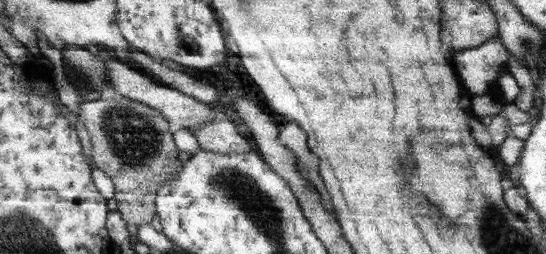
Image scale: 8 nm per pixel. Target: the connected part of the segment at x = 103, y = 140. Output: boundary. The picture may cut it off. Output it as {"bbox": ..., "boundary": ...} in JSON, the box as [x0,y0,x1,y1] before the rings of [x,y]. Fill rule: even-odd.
{"bbox":[80,97,184,227],"boundary":[[[100,97],[98,101],[84,101],[80,105],[80,123],[86,127],[88,135],[90,135],[90,143],[92,143],[92,157],[96,161],[96,165],[112,179],[114,187],[116,187],[116,203],[118,203],[118,211],[124,215],[124,219],[136,227],[140,225],[148,225],[156,215],[158,215],[158,193],[160,189],[176,177],[176,173],[180,173],[184,169],[184,163],[178,159],[180,157],[180,149],[174,143],[174,131],[172,131],[172,123],[168,121],[168,117],[164,117],[162,111],[144,105],[140,101],[128,99],[128,97]]]}

